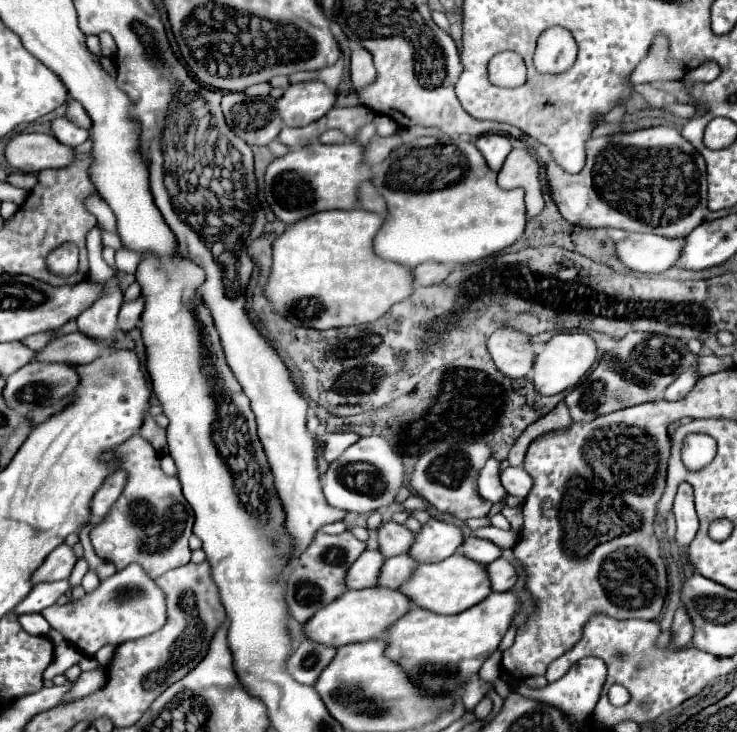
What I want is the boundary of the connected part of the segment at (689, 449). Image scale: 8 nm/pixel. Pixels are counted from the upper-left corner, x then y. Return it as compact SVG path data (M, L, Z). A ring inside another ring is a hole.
M690 434L682 446L682 460L686 468L700 470L712 462L716 454L716 440L708 434Z

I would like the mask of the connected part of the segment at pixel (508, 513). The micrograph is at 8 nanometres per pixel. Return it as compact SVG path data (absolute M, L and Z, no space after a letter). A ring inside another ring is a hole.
M504 505L501 513L510 522L510 525L515 532L519 532L521 530L523 526L523 515L520 507L518 508Z

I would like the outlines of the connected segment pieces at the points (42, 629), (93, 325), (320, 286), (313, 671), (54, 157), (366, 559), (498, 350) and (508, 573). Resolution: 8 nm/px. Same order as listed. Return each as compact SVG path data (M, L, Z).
M22 614L20 624L28 634L34 636L46 636L50 632L50 624L40 614Z
M110 280L106 296L102 296L92 308L78 316L78 330L86 336L108 342L112 338L112 332L118 328L116 316L122 306L122 300L124 298L118 288L118 280Z
M326 210L288 226L274 242L272 274L266 296L274 310L296 326L340 328L374 322L396 302L416 290L410 268L382 260L374 252L374 236L384 216L368 210Z
M304 640L296 652L288 658L288 672L298 680L300 684L314 686L322 670L332 662L336 656L336 648L318 644L314 640Z
M20 134L6 146L6 160L10 166L38 174L46 168L66 168L76 160L76 148L58 142L50 134Z
M364 550L360 558L352 564L352 568L346 574L348 588L370 588L378 584L378 570L384 564L384 556L380 550Z
M498 328L488 340L488 352L496 368L510 378L528 376L536 356L530 334L516 328Z
M498 558L492 564L488 564L488 574L490 574L490 580L492 580L494 592L510 590L510 588L514 588L514 584L518 580L514 564L508 562L506 558Z

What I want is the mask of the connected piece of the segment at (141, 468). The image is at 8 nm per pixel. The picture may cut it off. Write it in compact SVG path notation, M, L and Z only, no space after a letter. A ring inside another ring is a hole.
M136 434L126 440L126 444L122 444L114 456L122 460L120 470L128 472L128 484L106 518L92 528L92 548L102 560L112 562L116 570L136 562L146 568L146 574L152 580L156 580L164 572L190 562L188 538L194 524L192 508L182 496L180 482L162 472L160 454L148 440Z

